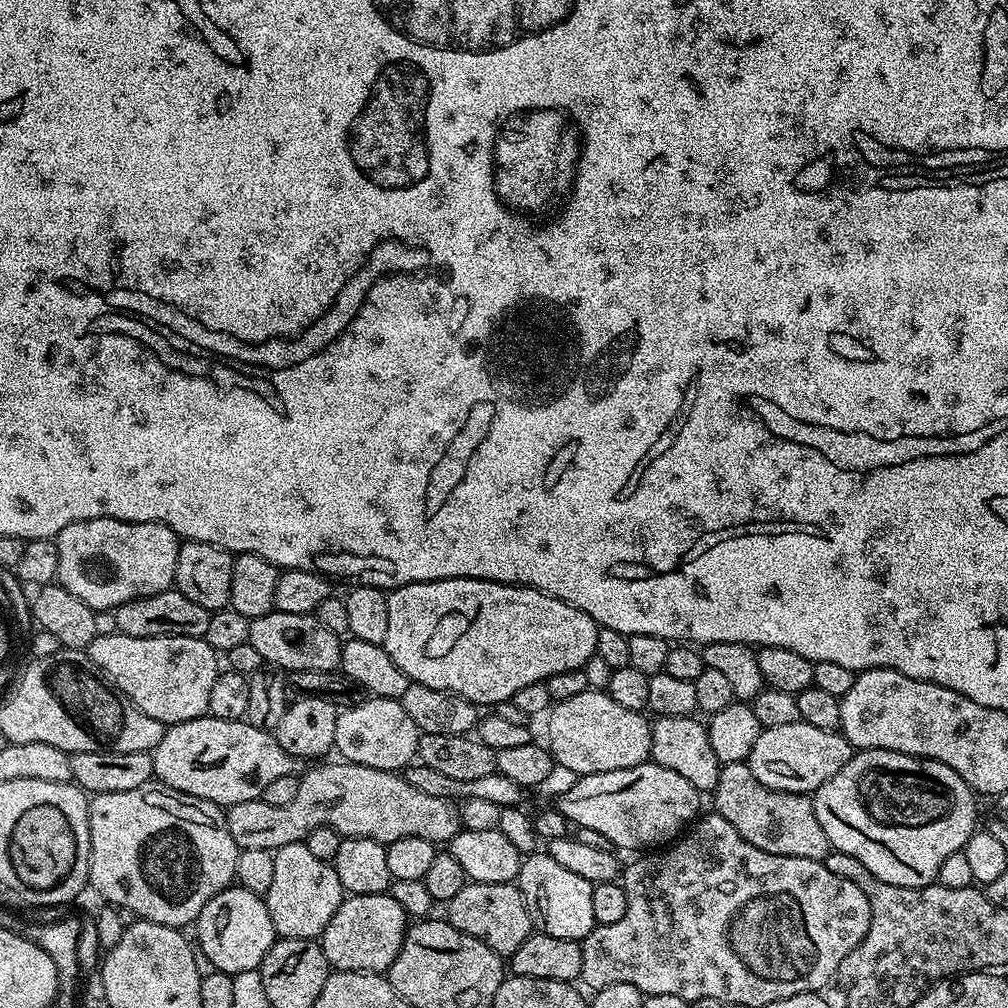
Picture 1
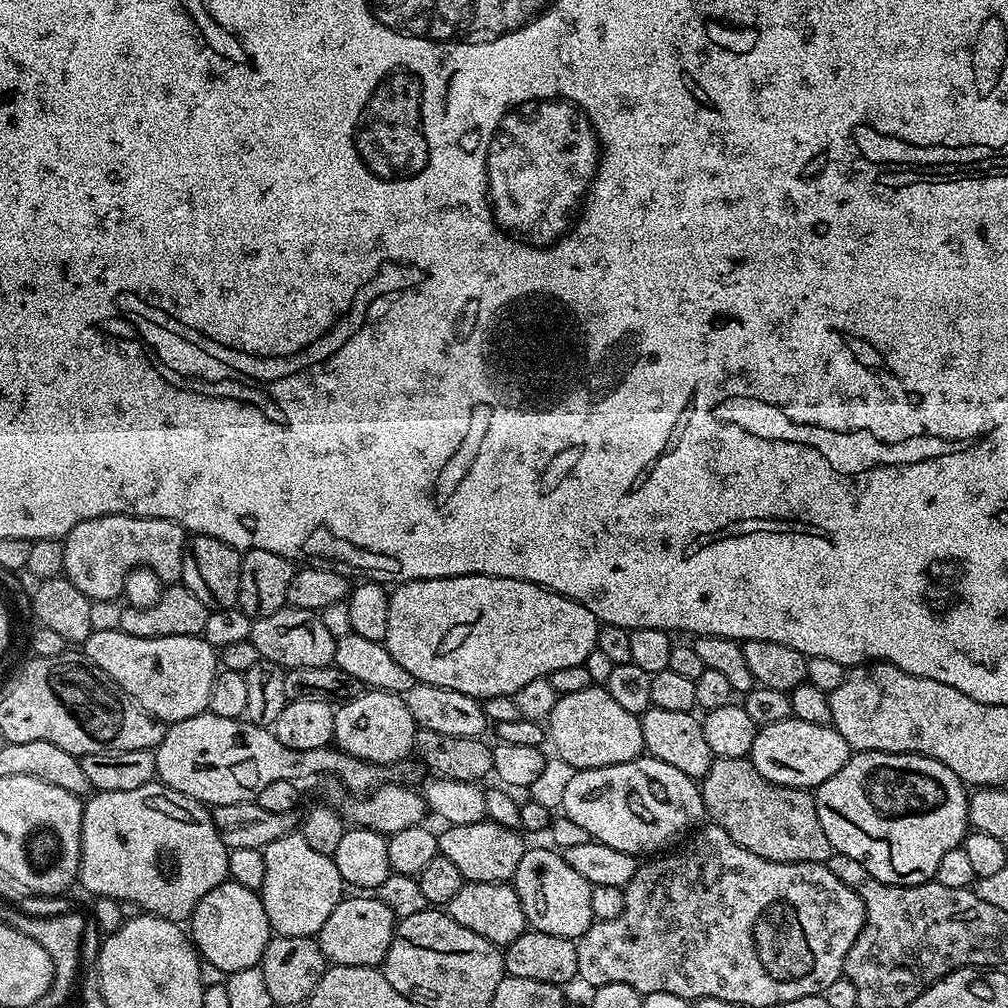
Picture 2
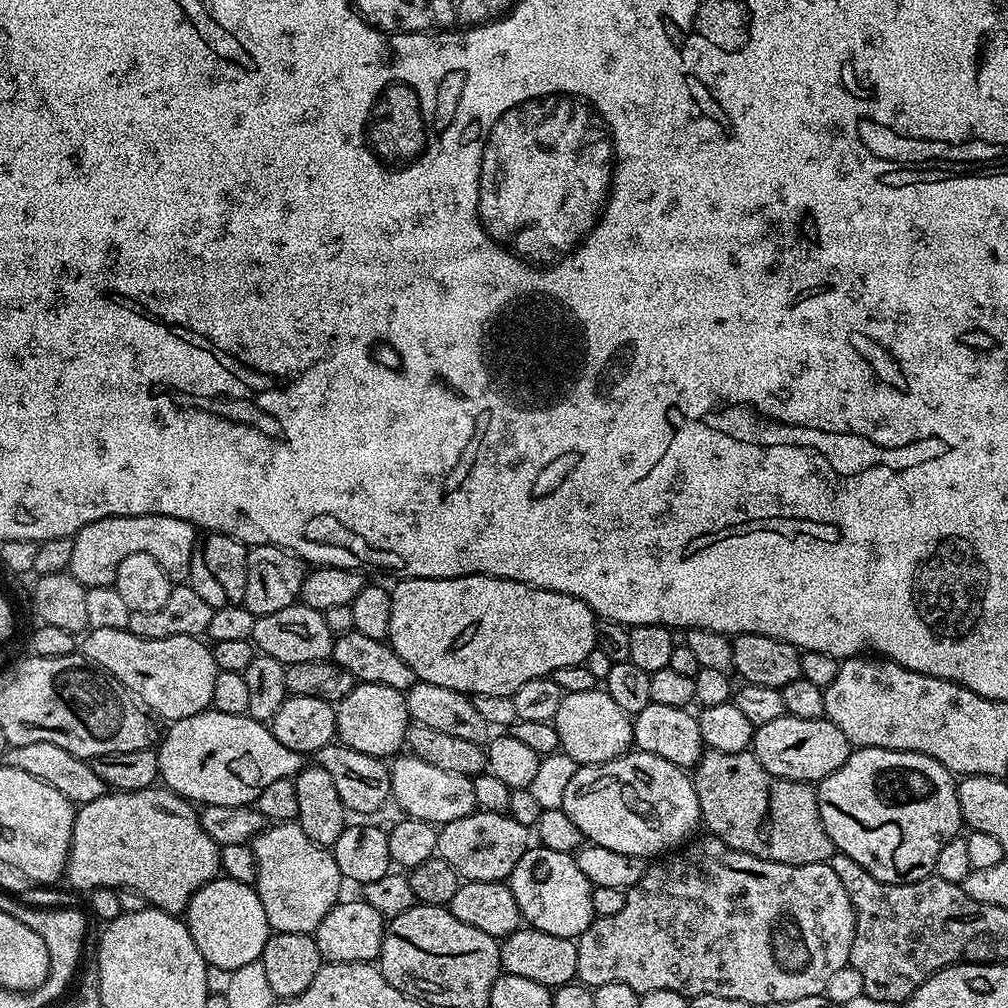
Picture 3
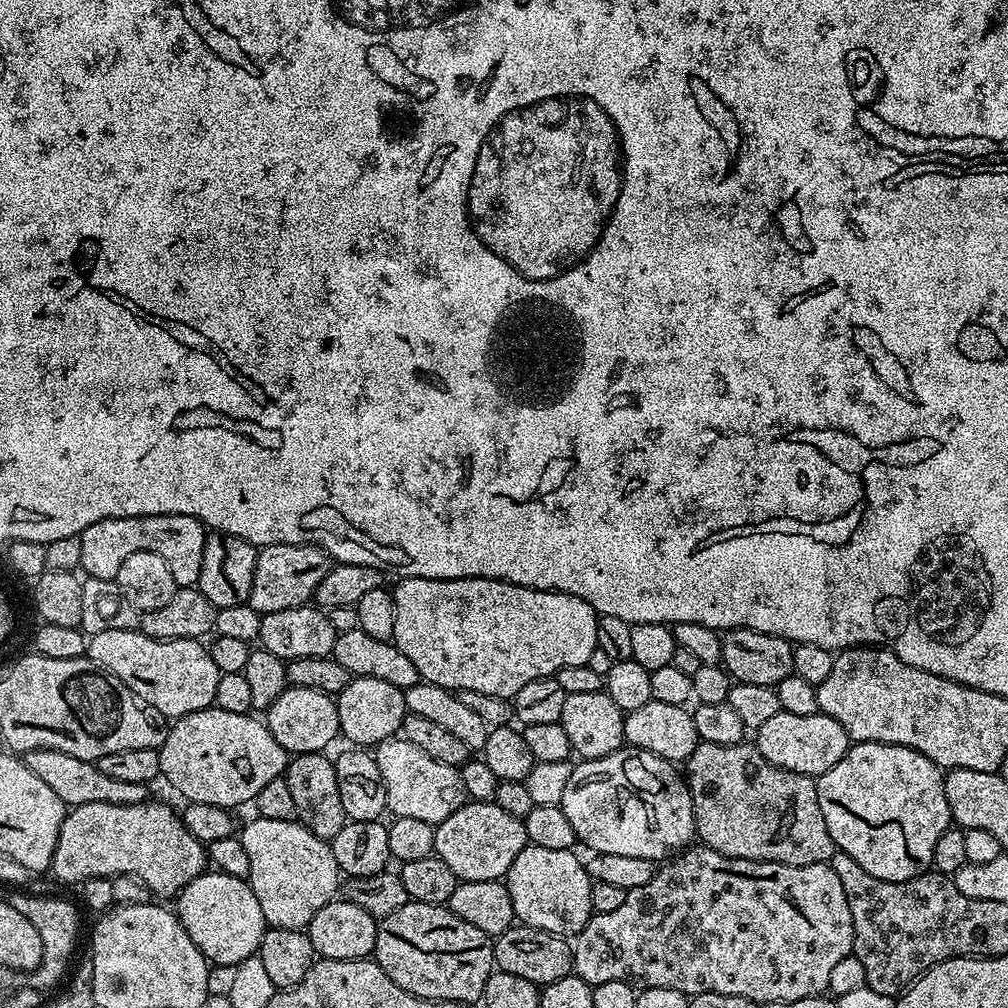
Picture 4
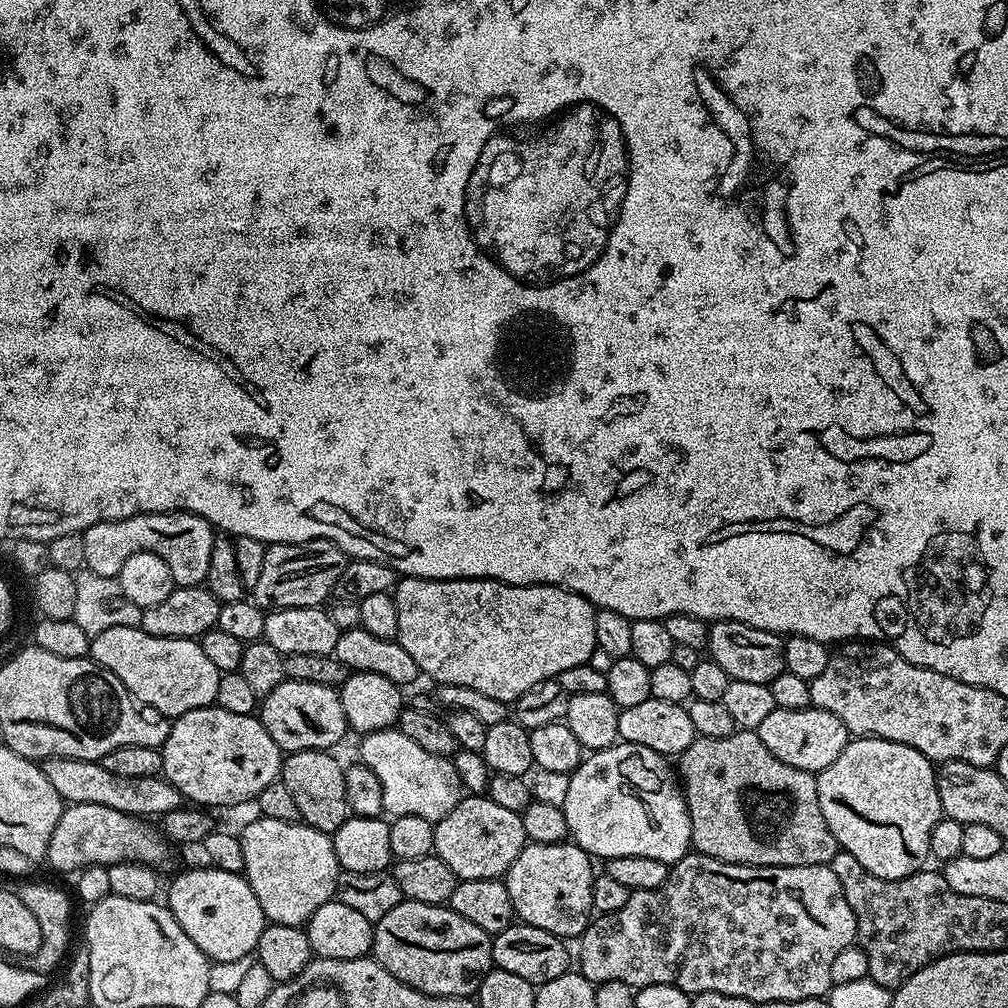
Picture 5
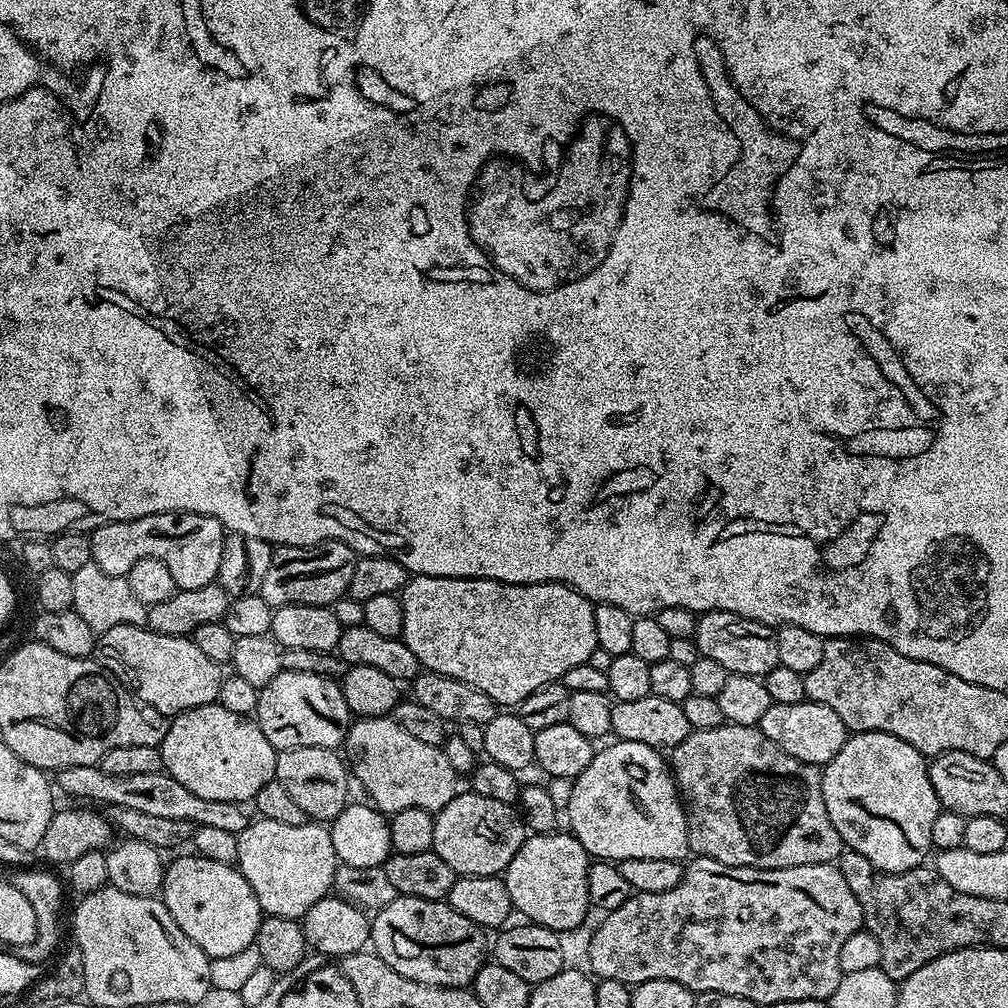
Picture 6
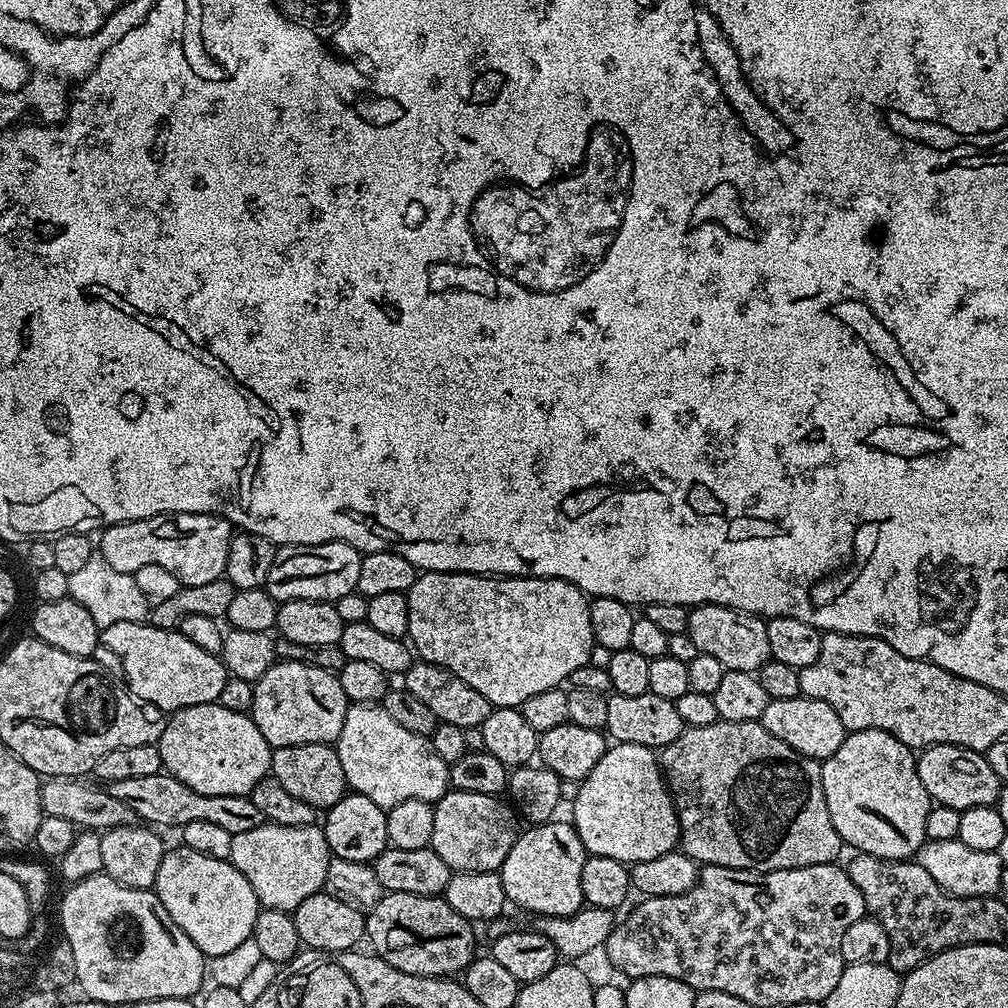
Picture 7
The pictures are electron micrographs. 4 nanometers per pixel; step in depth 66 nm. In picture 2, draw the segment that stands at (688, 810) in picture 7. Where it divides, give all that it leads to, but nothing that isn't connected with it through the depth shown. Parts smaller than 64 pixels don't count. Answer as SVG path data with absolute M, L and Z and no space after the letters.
M713 759L699 786L707 819L726 830L750 854L783 864L823 864L834 855L830 838L818 822L815 795L807 788L782 786L762 778L751 759Z

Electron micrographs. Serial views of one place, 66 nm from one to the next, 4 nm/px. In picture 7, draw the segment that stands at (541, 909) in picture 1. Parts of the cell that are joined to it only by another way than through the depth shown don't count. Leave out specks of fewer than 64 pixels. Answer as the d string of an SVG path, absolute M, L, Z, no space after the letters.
M560 818L526 828L517 835L506 862L498 869L509 901L536 916L573 916L585 907L582 866L586 853L575 828Z

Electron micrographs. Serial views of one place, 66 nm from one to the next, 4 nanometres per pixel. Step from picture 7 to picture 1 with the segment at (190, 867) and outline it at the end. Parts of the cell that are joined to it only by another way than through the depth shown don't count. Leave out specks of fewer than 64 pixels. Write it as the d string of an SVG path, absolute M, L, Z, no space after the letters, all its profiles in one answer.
M239 886L214 894L214 898L202 906L200 917L194 922L195 928L198 950L210 958L215 971L229 974L259 969L278 939L264 897Z

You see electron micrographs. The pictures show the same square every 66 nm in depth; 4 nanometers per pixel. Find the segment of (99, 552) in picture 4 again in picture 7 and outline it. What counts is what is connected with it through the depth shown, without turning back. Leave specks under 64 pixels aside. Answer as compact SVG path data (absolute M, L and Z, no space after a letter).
M201 512L161 514L125 524L111 524L98 536L98 555L116 571L136 573L149 564L162 566L180 580L185 588L202 586L224 576L226 554L234 535L234 526L222 516Z

